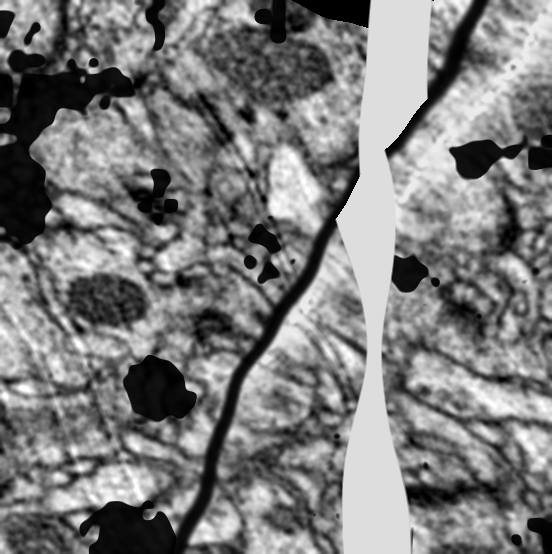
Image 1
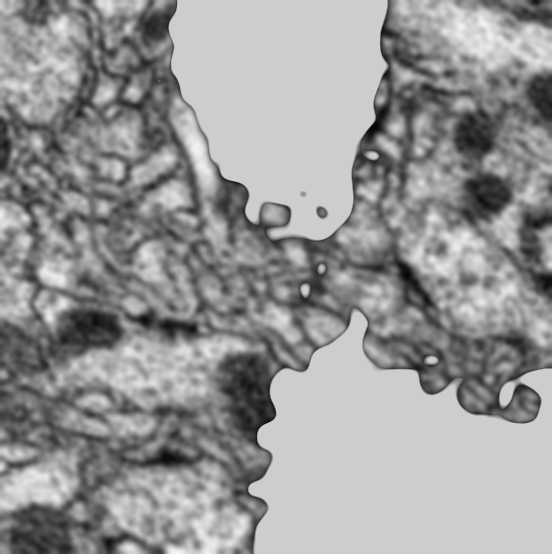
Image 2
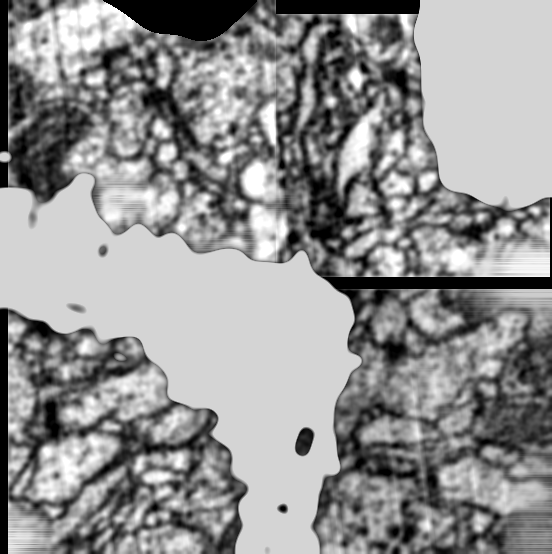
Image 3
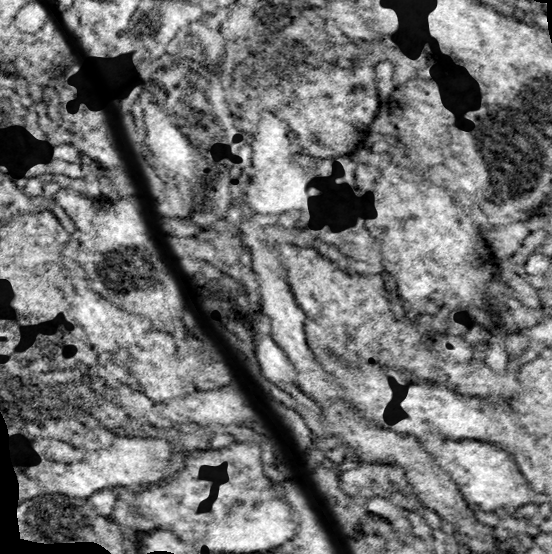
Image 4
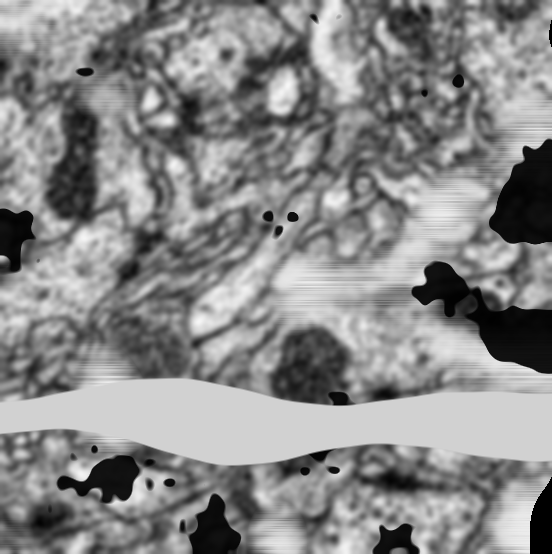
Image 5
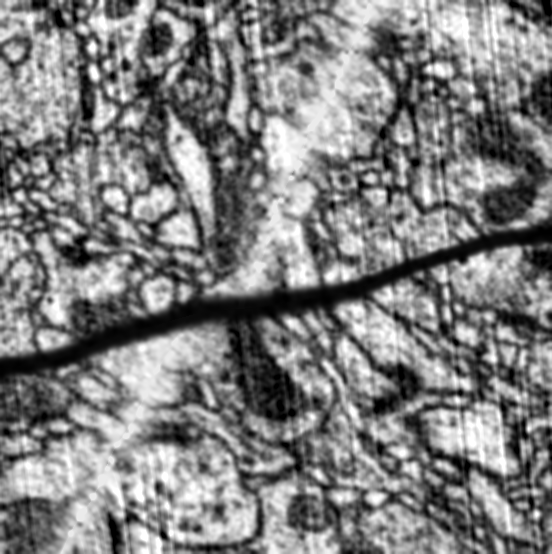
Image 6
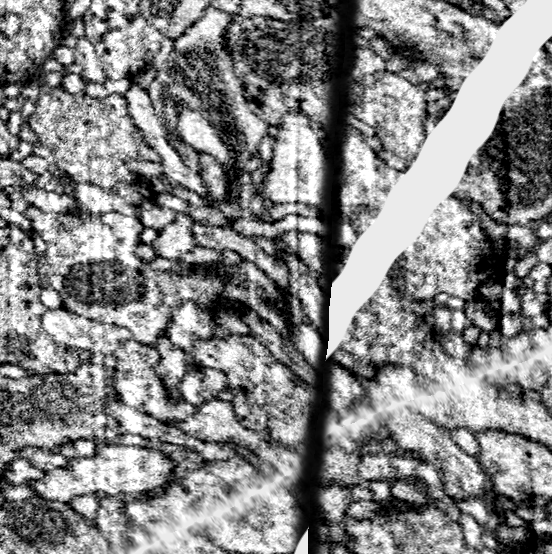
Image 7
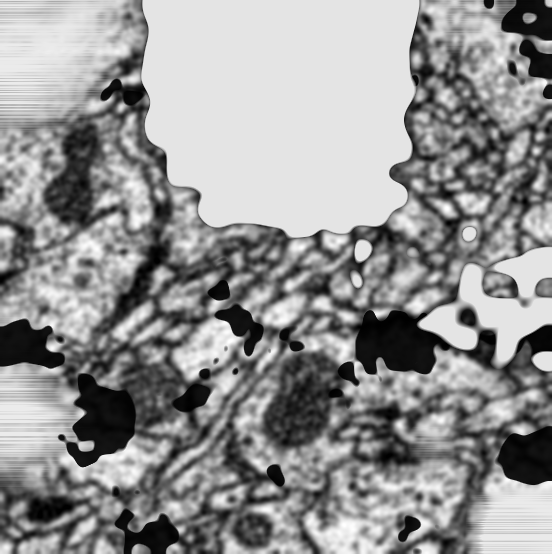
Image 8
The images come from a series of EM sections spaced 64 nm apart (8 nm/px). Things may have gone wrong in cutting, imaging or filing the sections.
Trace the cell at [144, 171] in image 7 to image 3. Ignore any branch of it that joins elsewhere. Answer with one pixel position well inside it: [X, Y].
[426, 182]

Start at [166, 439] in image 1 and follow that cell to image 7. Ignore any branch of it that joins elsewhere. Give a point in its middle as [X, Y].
[140, 388]

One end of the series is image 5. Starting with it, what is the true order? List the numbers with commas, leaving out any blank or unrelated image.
5, 8, 2, 6, 3, 4, 7, 1

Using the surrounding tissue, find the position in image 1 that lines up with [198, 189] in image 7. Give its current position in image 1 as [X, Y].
[206, 207]

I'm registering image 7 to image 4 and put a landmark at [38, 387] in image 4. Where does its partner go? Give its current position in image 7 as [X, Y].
[7, 393]

